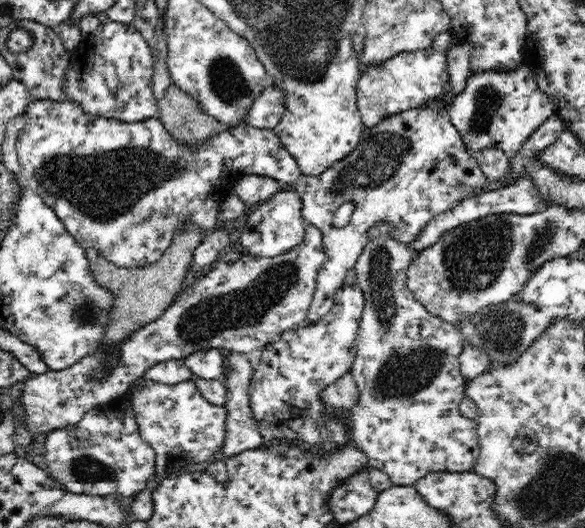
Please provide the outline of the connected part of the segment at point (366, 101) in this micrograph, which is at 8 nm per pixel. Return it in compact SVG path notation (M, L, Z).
M447 35L442 36L436 47L403 52L380 67L366 70L360 76L356 87L356 105L365 130L384 123L389 116L406 111L424 110L429 103L437 100L437 96L442 96L446 92L448 72L446 50L443 48L446 37Z

